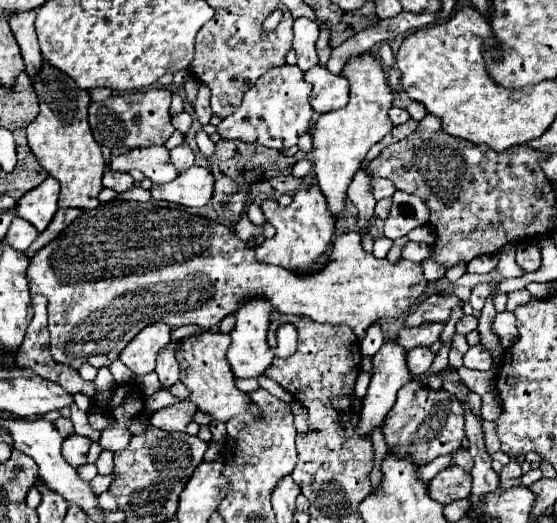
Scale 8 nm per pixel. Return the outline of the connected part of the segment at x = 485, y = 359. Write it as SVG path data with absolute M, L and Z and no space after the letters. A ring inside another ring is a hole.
M482 344L470 346L464 354L464 366L472 370L492 370L492 356L482 348Z

